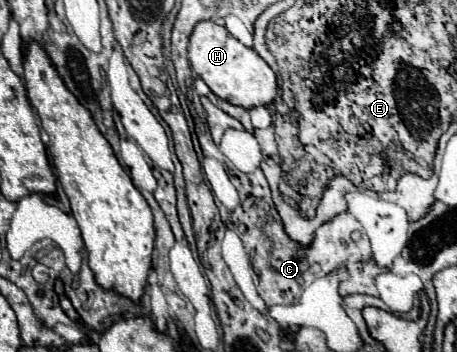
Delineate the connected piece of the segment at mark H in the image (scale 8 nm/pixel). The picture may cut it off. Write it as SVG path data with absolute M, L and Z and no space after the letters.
M201 21L193 29L189 41L189 63L197 77L201 77L207 87L231 105L253 109L257 105L269 105L277 97L277 79L271 67L249 47L233 39L223 25L213 21Z

